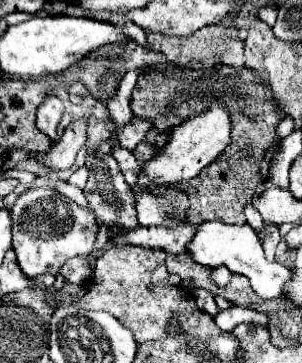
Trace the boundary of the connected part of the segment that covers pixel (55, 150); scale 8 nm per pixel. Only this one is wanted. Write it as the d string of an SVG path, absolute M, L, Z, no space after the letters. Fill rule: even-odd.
M73 120L65 130L63 136L45 152L31 154L33 160L43 164L51 172L67 170L75 164L75 156L87 140L87 120Z

